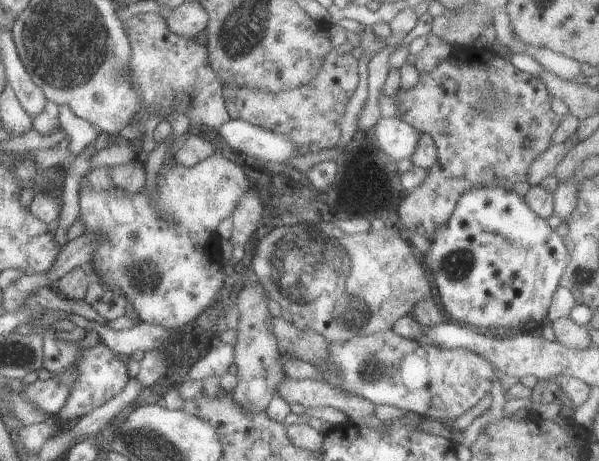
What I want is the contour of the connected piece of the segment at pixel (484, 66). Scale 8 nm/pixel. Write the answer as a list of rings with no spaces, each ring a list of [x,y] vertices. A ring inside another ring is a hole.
[[[459,46],[434,69],[420,70],[418,83],[412,90],[397,89],[392,98],[398,114],[412,127],[430,136],[437,156],[436,162],[426,170],[425,180],[408,192],[394,212],[396,226],[432,241],[435,231],[450,218],[458,200],[466,192],[483,185],[512,191],[514,184],[527,182],[528,168],[546,151],[551,135],[561,121],[560,116],[550,109],[552,98],[537,80],[540,74],[545,73],[549,72],[534,61],[527,51],[514,53],[509,59],[502,60],[483,48]],[[444,80],[453,80],[454,90],[442,90]]]

